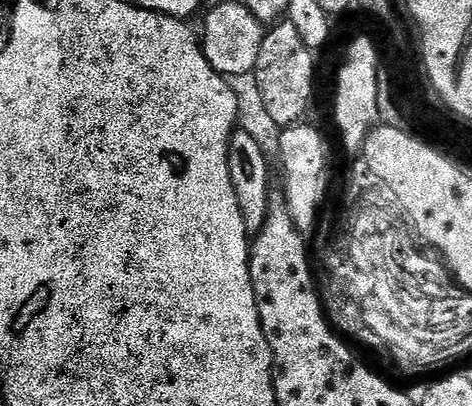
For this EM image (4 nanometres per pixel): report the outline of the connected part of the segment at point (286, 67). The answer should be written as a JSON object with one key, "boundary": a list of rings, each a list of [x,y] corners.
{"boundary":[[[278,21],[266,30],[255,80],[261,103],[270,121],[278,123],[278,128],[292,127],[306,118],[309,102],[313,99],[313,57],[314,52],[303,43],[298,30],[288,21]]]}

